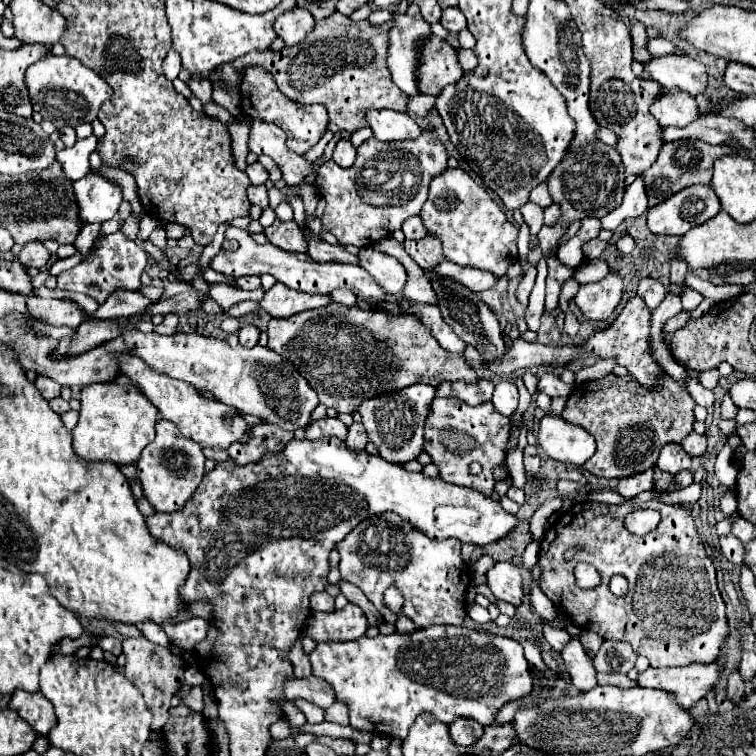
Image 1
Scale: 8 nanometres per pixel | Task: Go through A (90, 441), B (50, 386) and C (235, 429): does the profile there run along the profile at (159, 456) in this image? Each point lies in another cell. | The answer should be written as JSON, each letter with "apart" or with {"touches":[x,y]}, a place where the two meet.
{"A":{"touches":[149,442]},"B":"apart","C":{"touches":[181,432]}}

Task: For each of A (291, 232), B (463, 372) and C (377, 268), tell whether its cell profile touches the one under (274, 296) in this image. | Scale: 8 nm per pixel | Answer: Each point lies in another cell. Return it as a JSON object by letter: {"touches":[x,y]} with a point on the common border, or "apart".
{"A":"apart","B":{"touches":[300,312]},"C":"apart"}

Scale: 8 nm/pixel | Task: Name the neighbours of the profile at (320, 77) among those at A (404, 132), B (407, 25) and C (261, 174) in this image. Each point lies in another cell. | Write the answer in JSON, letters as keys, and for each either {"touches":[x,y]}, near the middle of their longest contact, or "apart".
{"A":{"touches":[382,108]},"B":{"touches":[388,65]},"C":"apart"}

